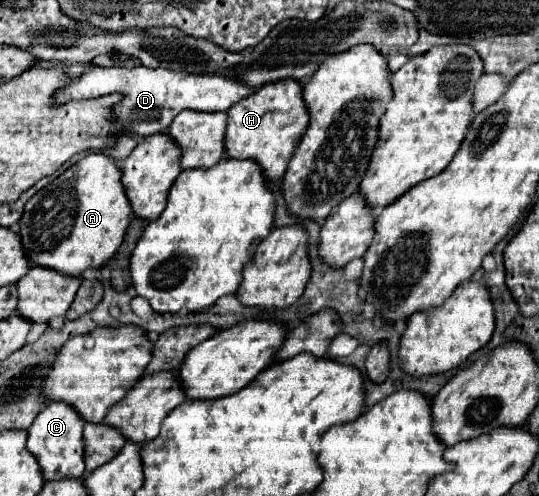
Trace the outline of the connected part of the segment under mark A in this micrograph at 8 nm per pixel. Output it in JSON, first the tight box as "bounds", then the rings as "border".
{"bounds":[19,153,131,277],"border":[[[89,153],[27,201],[25,213],[19,221],[19,237],[23,251],[27,253],[27,261],[31,261],[31,267],[39,265],[55,269],[57,273],[65,273],[67,277],[81,277],[85,269],[99,269],[115,255],[115,251],[123,243],[129,215],[131,205],[127,203],[127,195],[121,183],[121,171],[117,169],[115,159],[105,153]]]}

